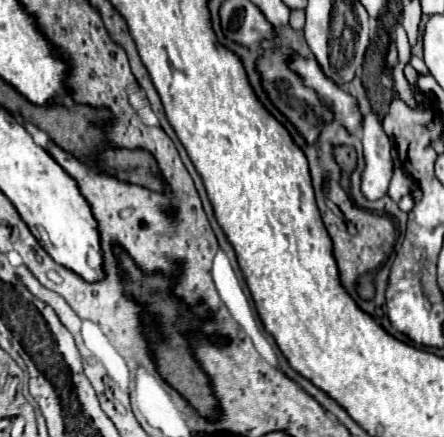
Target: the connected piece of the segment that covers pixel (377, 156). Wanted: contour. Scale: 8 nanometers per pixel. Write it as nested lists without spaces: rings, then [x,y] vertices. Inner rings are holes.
[[[370,112],[364,118],[362,144],[364,144],[364,172],[360,178],[360,190],[366,200],[378,200],[388,192],[394,162],[392,144],[374,112]]]

